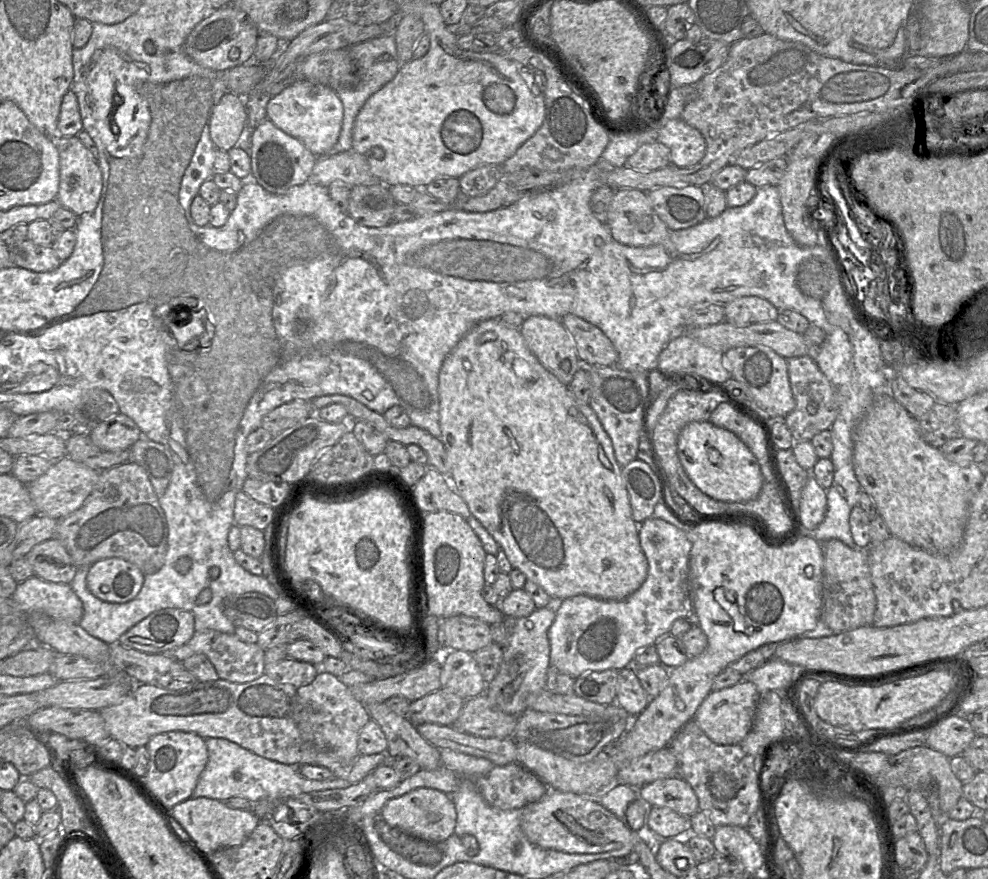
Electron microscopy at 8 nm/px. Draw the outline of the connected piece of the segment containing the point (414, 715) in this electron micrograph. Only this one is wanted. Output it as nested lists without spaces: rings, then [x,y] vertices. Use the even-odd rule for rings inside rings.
[[[441,688],[412,701],[405,718],[414,726],[423,723],[452,726],[464,703],[465,699],[446,688]]]

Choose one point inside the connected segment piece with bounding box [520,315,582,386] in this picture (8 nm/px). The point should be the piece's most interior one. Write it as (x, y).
(547, 338)

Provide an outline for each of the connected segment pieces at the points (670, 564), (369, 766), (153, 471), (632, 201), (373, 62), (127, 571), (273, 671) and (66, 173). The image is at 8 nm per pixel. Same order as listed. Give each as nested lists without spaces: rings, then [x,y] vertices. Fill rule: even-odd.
[[[650,517],[639,524],[639,541],[648,561],[647,578],[632,595],[620,601],[605,601],[586,595],[576,595],[555,602],[555,619],[548,629],[550,643],[550,666],[576,679],[591,671],[621,670],[633,667],[636,654],[650,645],[655,645],[669,631],[673,622],[693,611],[690,589],[689,556],[692,544],[686,530]]]
[[[206,738],[205,741],[208,749],[208,762],[199,777],[191,798],[207,797],[224,801],[232,797],[241,797],[254,803],[260,800],[295,797],[313,791],[346,788],[361,781],[388,759],[385,752],[359,755],[341,778],[311,780],[300,773],[300,765],[283,764],[264,758],[225,738]],[[236,771],[241,773],[240,778],[236,778]]]
[[[144,437],[137,440],[129,450],[130,460],[127,462],[135,462],[146,471],[156,495],[161,497],[169,485],[174,467],[169,450]]]
[[[632,188],[615,190],[608,210],[607,225],[616,241],[632,247],[660,244],[667,239],[670,231],[652,208],[647,192]]]
[[[385,34],[354,44],[348,50],[356,63],[359,83],[355,88],[335,91],[343,104],[343,121],[339,138],[327,155],[338,154],[352,149],[352,131],[357,114],[366,100],[391,81],[400,68],[393,34]]]
[[[119,557],[100,559],[90,565],[86,576],[89,591],[105,602],[125,603],[139,593],[145,574]]]
[[[288,657],[265,664],[264,673],[280,683],[291,684],[295,687],[310,684],[318,675],[313,664]]]
[[[59,136],[58,140],[52,140],[59,152],[60,162],[60,183],[57,195],[58,202],[62,207],[73,211],[77,216],[84,213],[91,213],[97,207],[102,190],[102,171],[92,153],[84,146],[78,136]]]

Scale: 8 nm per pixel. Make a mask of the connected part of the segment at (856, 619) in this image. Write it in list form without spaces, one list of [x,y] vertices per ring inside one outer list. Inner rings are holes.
[[[837,539],[820,543],[824,556],[823,605],[820,624],[826,625],[834,634],[872,625],[876,597],[867,561],[867,551],[850,548]]]

